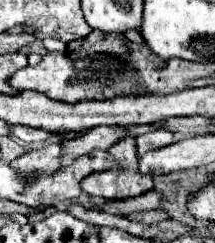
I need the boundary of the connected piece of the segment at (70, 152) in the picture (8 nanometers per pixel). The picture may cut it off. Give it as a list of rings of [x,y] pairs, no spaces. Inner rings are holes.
[[[96,126],[96,128],[88,130],[88,132],[84,132],[82,136],[66,140],[64,150],[62,150],[62,156],[64,156],[62,166],[68,166],[74,158],[78,158],[82,154],[90,154],[96,148],[106,150],[114,142],[122,140],[124,136],[126,136],[126,130],[120,128],[120,126]]]

